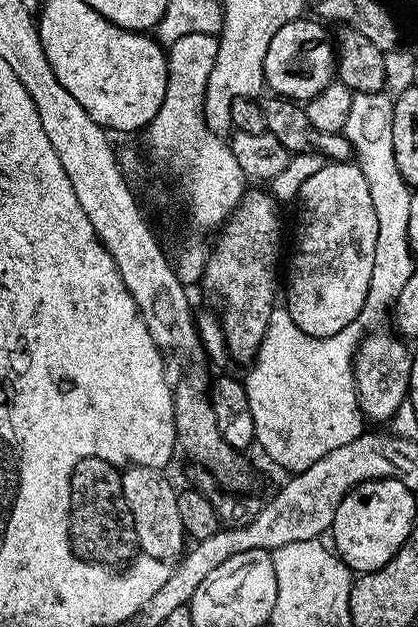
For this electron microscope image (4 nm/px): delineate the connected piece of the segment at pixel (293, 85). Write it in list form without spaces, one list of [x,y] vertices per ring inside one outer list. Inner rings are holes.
[[[301,17],[288,21],[282,29],[277,30],[268,47],[264,61],[265,86],[275,96],[295,101],[311,99],[320,89],[324,89],[336,75],[336,47],[332,35],[325,31],[317,18]]]

